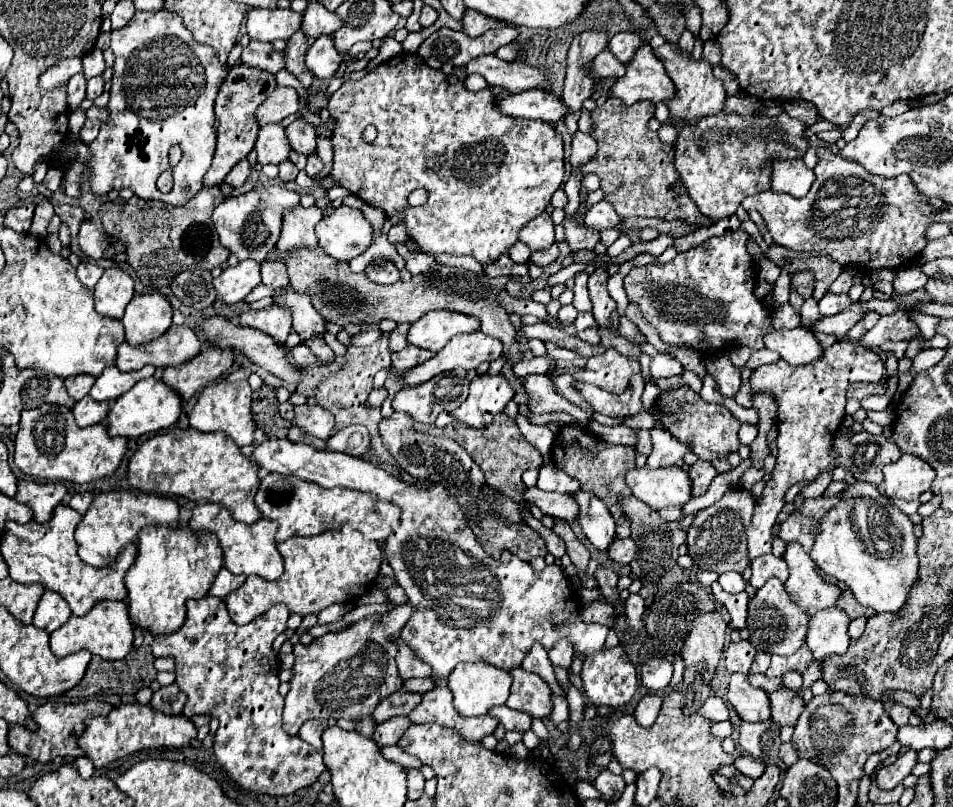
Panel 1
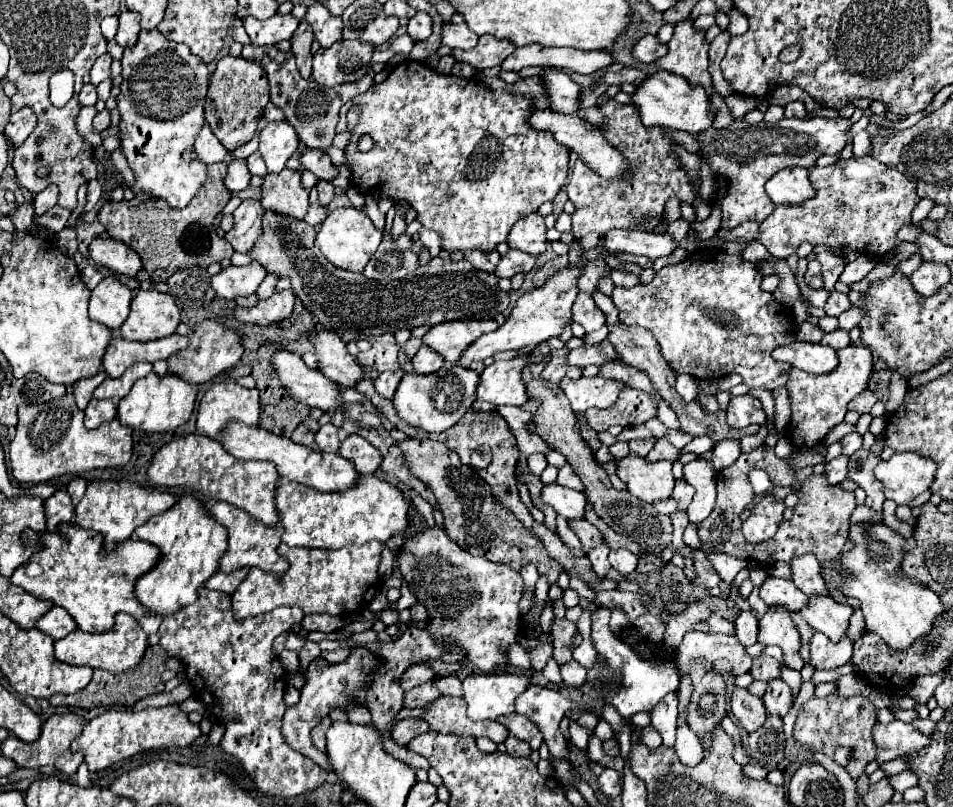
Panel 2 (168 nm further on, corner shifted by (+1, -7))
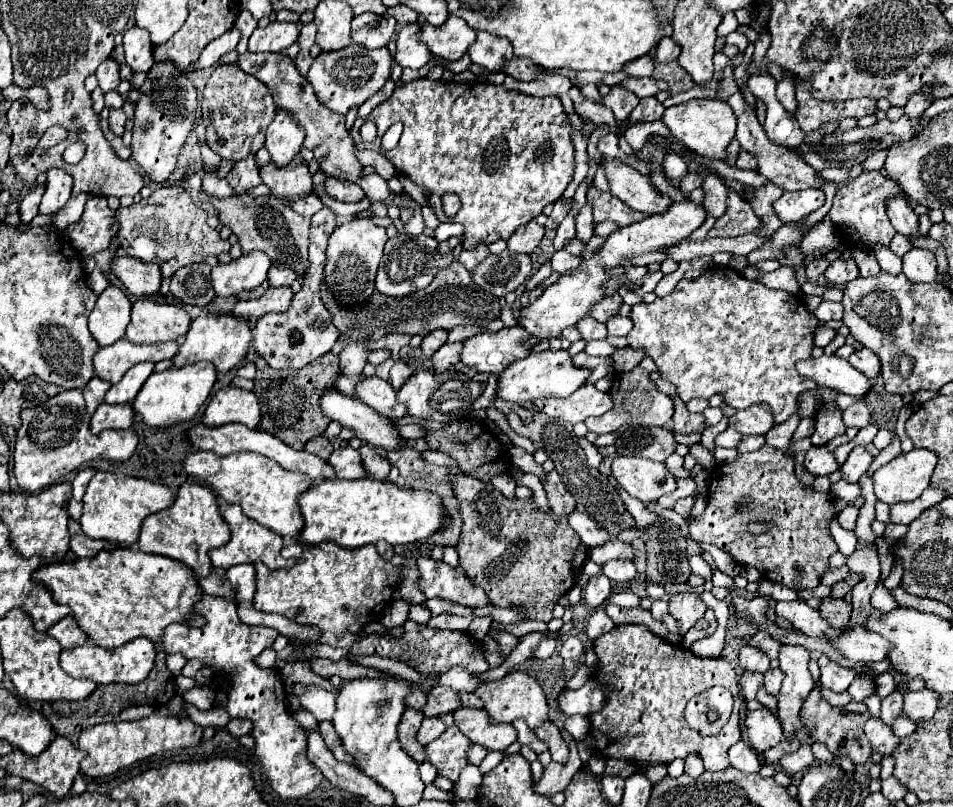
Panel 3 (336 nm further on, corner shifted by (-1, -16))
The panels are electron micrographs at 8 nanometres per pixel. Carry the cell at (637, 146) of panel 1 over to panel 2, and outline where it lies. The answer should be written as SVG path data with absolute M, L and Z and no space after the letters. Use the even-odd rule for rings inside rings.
M615 99L599 105L599 111L603 113L601 133L617 151L621 151L621 155L625 155L629 163L629 177L601 179L601 175L597 175L585 161L581 161L581 157L577 159L571 181L567 185L569 201L575 205L575 237L583 237L591 231L597 235L605 235L609 229L615 227L637 227L641 219L649 219L649 215L661 215L663 205L669 199L693 203L689 177L679 161L669 153L671 139L663 137L659 127L645 127L633 105L623 105Z

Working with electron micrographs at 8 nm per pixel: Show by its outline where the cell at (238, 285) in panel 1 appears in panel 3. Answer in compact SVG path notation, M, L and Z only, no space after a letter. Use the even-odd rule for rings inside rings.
M263 252L241 254L229 264L217 264L211 268L211 284L217 296L233 296L243 290L257 288L265 278L271 260Z

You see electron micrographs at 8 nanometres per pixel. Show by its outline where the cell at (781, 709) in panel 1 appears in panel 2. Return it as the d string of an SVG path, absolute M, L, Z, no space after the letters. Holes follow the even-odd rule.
M783 679L769 681L769 687L763 695L763 703L765 703L767 713L777 713L777 715L785 717L789 713L789 709L793 707L791 687Z

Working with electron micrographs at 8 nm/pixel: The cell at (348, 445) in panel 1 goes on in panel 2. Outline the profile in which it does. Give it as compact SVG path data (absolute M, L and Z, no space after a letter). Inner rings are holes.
M349 435L339 447L339 455L357 463L357 471L361 475L375 473L375 469L381 463L381 453L359 435Z

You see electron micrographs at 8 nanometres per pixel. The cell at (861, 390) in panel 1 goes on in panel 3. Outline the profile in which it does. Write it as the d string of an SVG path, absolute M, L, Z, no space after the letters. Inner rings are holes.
M855 402L843 412L843 422L845 426L855 426L855 428L865 428L869 424L869 408L865 402Z

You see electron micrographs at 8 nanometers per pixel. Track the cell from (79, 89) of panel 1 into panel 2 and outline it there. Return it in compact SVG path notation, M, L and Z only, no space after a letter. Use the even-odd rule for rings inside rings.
M85 83L85 85L83 85L83 89L81 89L81 93L77 95L77 99L79 99L81 107L85 107L85 105L95 105L95 103L97 103L95 87L93 87L91 83Z

